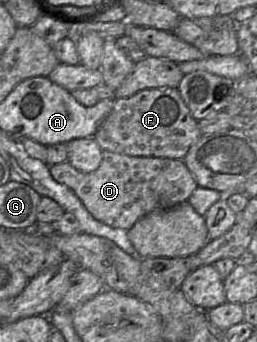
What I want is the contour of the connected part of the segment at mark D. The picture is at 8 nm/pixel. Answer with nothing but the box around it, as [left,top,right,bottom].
[49,150,198,230]

